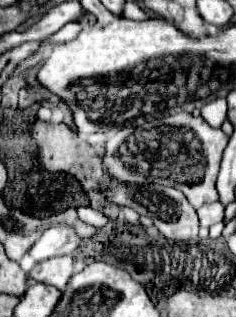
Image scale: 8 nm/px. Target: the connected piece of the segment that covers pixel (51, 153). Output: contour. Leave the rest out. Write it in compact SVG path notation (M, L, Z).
M37 121L31 129L31 135L39 145L39 159L47 171L51 173L65 171L77 177L81 185L101 185L104 178L102 157L105 151L98 151L98 147L92 147L87 141L81 141L81 137L71 127L65 127L65 123Z

